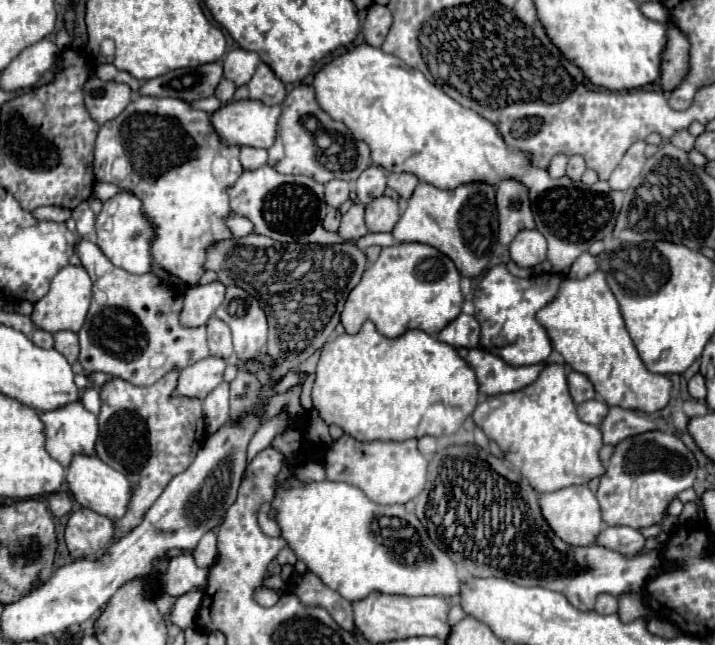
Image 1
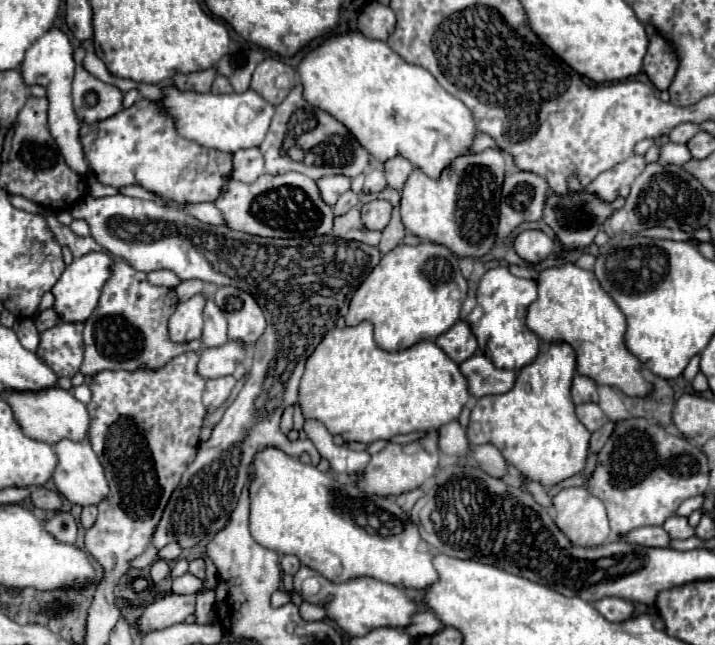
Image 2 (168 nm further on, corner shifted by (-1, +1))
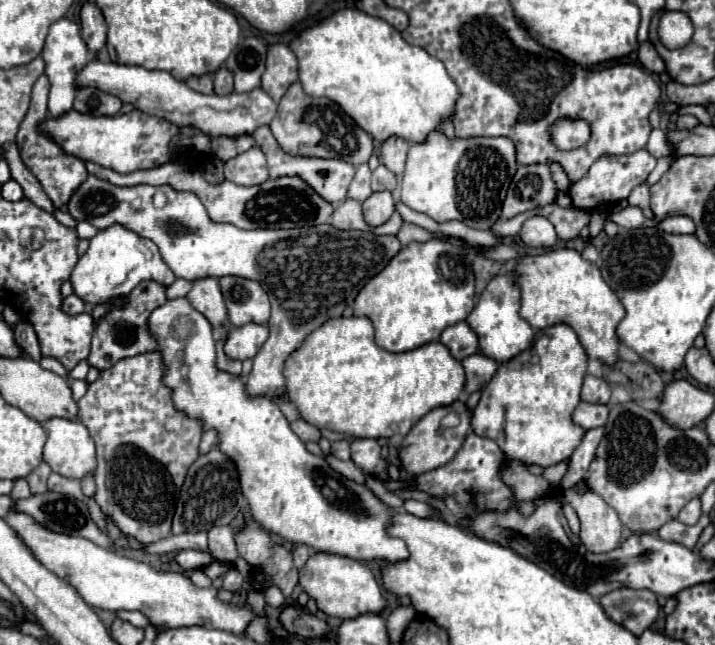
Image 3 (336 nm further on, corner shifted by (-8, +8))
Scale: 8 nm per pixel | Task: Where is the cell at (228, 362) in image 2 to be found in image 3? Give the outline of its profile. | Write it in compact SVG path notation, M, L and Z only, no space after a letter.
M248 323L248 325L242 325L242 327L234 327L228 333L224 351L232 359L240 359L240 361L250 359L258 353L258 349L264 345L268 335L270 335L268 325Z

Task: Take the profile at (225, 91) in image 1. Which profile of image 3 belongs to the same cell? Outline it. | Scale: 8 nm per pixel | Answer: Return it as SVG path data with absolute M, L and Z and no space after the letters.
M220 67L214 73L214 93L216 95L228 95L234 91L234 81L232 81L232 73L226 67Z

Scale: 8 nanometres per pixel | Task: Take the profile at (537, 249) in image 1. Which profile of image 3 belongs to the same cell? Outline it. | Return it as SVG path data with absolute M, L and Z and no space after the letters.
M534 215L524 221L520 237L528 247L554 247L558 241L554 225L540 215Z

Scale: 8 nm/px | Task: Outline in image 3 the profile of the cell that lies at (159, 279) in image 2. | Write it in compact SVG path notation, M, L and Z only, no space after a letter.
M118 223L110 225L108 229L98 231L90 239L88 251L80 257L80 261L74 267L72 277L70 277L74 293L82 301L86 301L88 305L104 303L104 301L110 301L114 297L124 297L140 281L148 281L148 279L158 281L160 285L168 287L170 283L174 283L176 277L174 277L172 269L166 263L162 263L158 247L150 239L140 237Z

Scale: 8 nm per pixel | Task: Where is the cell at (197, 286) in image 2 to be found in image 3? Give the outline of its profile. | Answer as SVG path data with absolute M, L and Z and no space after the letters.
M176 279L172 285L166 287L166 297L168 299L176 299L176 297L186 297L186 293L190 291L192 283L186 279Z

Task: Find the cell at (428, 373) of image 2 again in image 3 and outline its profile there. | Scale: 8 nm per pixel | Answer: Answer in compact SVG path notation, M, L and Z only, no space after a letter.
M338 317L338 319L326 321L324 325L320 325L320 329L314 329L312 333L308 333L304 343L286 359L284 377L286 377L288 401L296 405L296 409L298 409L298 413L300 413L300 417L304 421L308 421L310 425L314 425L318 429L330 429L330 431L336 431L336 433L342 433L342 435L350 435L350 437L372 437L372 439L406 435L428 411L432 411L436 407L442 407L442 405L450 405L456 399L460 399L460 395L464 391L464 381L466 381L466 375L464 375L464 369L462 369L460 361L456 361L442 343L426 343L426 345L422 345L418 349L404 351L404 353L390 353L390 351L378 347L374 343L374 327L372 327L372 321L368 317Z

